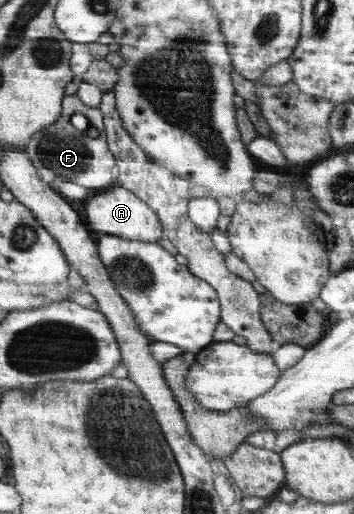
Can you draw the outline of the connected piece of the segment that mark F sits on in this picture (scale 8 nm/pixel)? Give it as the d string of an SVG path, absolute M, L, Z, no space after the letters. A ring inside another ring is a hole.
M76 95L67 96L63 100L63 116L50 127L43 128L33 135L23 148L33 163L37 166L38 176L47 184L57 184L60 180L66 180L94 190L95 188L107 188L115 184L120 172L115 168L115 156L111 154L105 135L105 117L98 107L92 107ZM74 114L82 114L89 120L89 126L96 128L99 137L91 138L87 132L80 132L70 122Z

